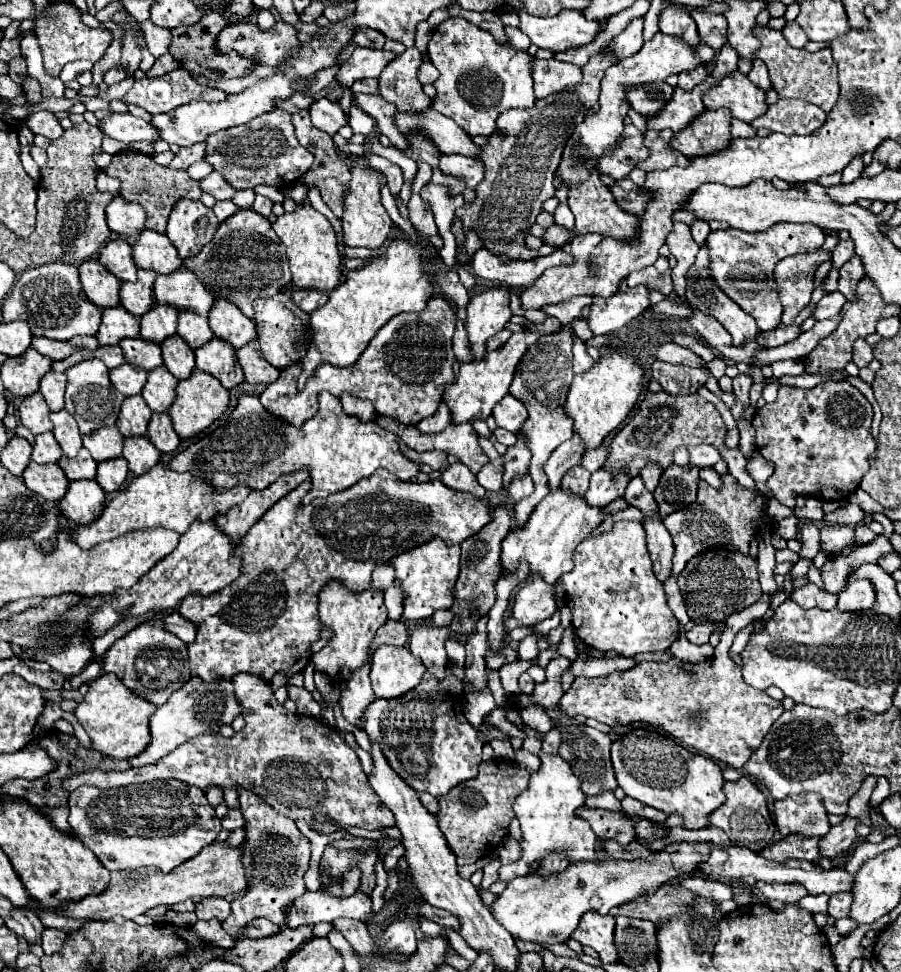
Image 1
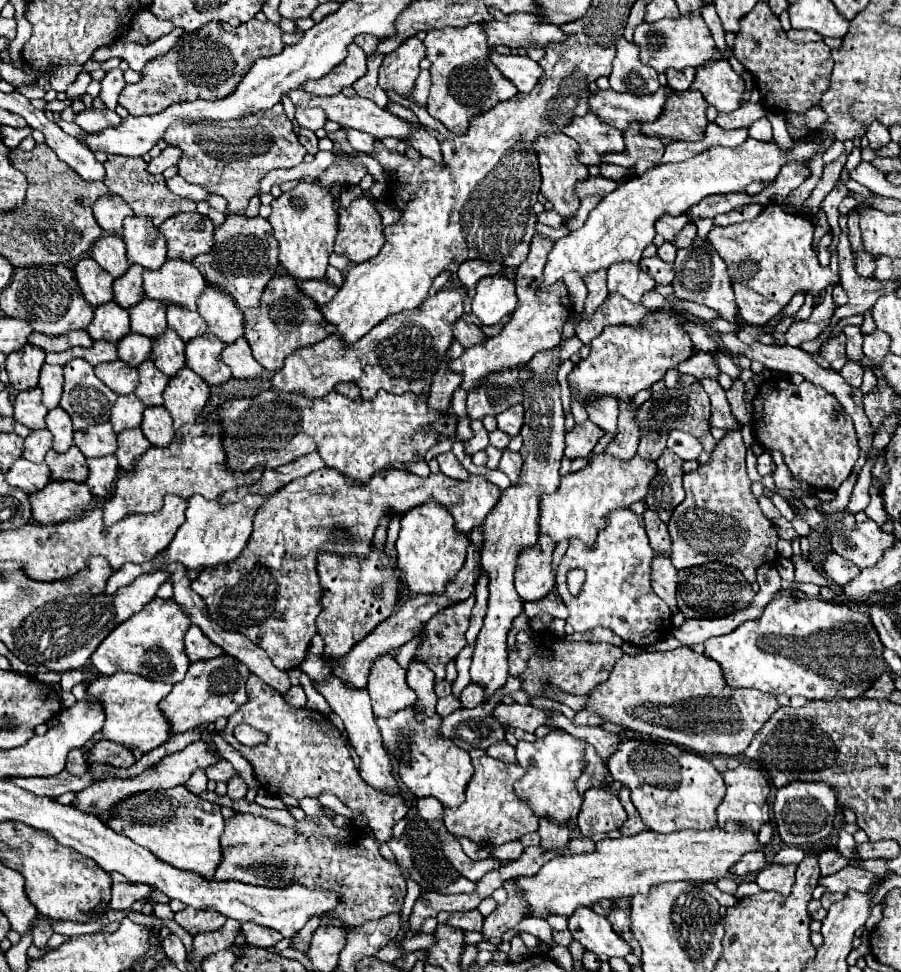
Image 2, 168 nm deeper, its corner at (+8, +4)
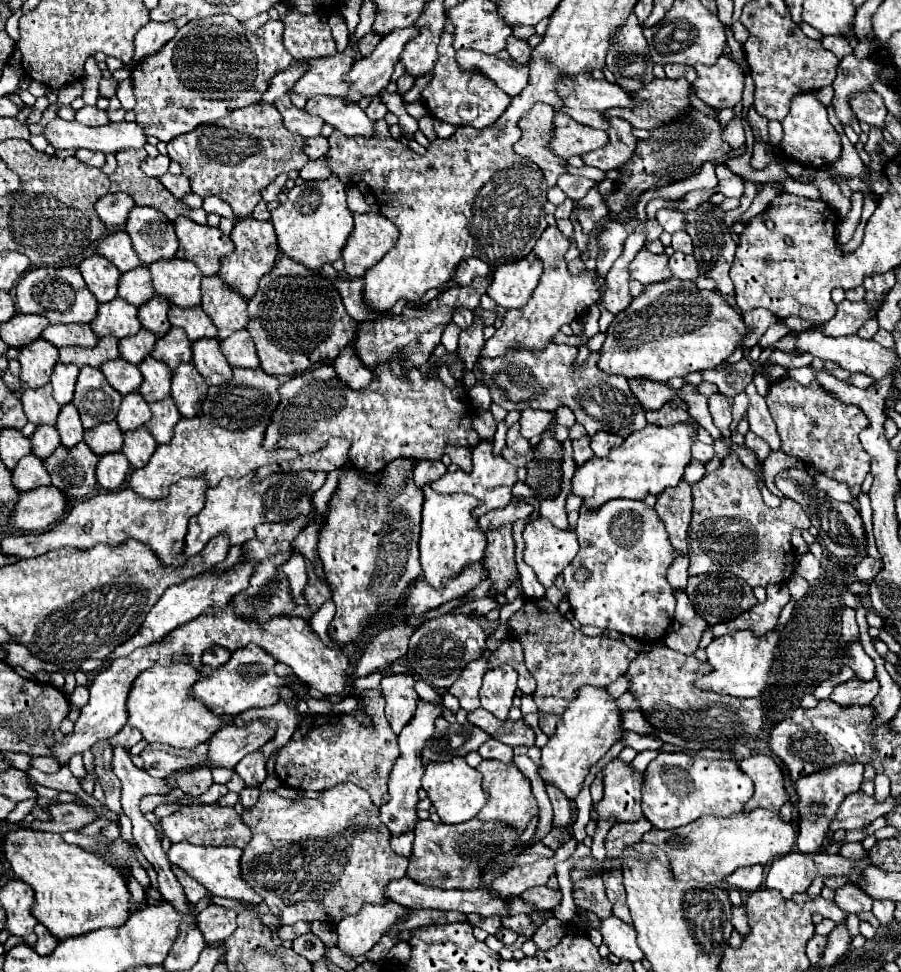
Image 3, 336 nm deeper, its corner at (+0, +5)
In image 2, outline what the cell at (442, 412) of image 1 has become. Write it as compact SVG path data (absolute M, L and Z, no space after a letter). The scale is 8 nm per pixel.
M445 357L445 361L439 367L439 371L433 375L431 393L429 393L429 401L427 401L429 409L445 413L449 409L449 405L451 405L453 391L459 385L461 385L461 375L457 375L457 373L447 369L447 357Z

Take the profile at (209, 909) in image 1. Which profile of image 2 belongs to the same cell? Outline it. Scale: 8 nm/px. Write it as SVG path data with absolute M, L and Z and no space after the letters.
M187 907L179 913L175 913L175 921L189 931L191 935L205 933L205 931L215 931L225 923L227 917L221 917L221 913L213 913L211 909L193 909Z

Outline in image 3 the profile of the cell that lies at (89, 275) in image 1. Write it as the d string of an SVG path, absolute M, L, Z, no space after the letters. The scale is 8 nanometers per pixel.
M93 254L79 264L79 270L89 292L99 302L109 302L117 298L117 282L121 274L113 264L109 264L109 260L101 258L99 254Z

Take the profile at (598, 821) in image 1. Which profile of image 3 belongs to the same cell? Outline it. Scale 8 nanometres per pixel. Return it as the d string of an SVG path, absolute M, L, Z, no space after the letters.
M613 758L607 766L603 766L603 784L605 796L591 812L595 822L615 816L617 822L637 822L641 812L641 786L643 774L633 770L631 764L625 764L619 758Z

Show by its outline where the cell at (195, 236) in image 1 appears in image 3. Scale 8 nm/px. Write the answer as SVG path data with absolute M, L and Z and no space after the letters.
M187 216L175 220L175 232L179 238L177 258L191 260L197 264L203 276L213 276L219 272L219 260L235 250L235 244L219 228L201 226Z

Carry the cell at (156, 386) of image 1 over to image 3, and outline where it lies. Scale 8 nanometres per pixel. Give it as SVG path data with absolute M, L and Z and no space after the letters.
M147 356L139 370L143 374L143 384L139 386L139 394L145 398L145 402L159 402L169 396L171 390L171 370L167 364Z

